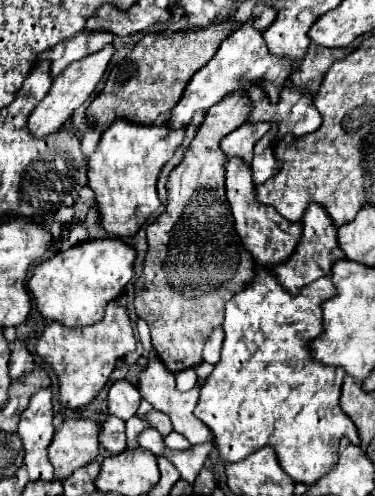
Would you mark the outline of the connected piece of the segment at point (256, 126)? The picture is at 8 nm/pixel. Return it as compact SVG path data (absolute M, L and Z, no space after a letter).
M245 122L221 140L221 150L227 158L241 156L247 164L253 160L253 144L271 128L271 122Z

